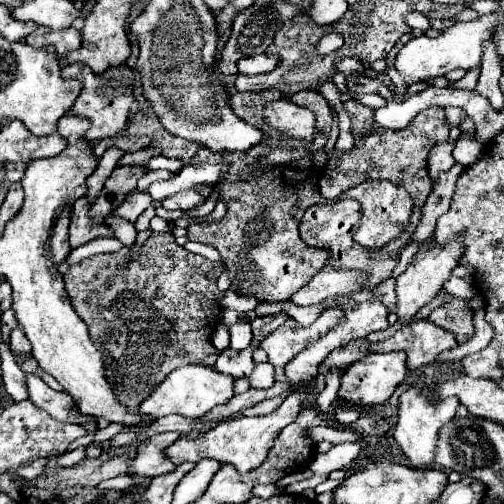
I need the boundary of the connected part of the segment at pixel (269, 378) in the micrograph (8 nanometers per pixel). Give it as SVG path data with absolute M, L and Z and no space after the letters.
M270 362L266 364L256 364L250 378L250 386L252 388L268 388L274 384L274 368Z

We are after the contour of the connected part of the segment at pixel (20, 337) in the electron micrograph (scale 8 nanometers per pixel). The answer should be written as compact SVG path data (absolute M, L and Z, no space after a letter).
M16 326L10 334L10 340L12 340L12 350L20 352L20 354L30 354L30 342L24 334L24 330L20 326Z

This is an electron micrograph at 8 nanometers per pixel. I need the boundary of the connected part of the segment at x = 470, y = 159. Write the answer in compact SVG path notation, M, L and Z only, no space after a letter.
M460 134L460 138L454 144L454 158L460 166L472 166L480 160L484 152L484 146L480 146L480 142L476 142L474 136L468 134Z

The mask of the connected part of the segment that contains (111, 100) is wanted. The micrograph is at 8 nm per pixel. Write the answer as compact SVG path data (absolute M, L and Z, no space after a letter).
M122 64L118 68L108 68L102 76L88 72L88 74L84 74L82 82L84 82L84 86L80 90L80 96L76 98L76 104L70 108L68 114L90 120L90 128L84 132L84 140L96 142L96 140L116 136L120 130L126 128L132 114L136 114L136 110L138 110L138 102L132 98L134 72L126 64Z

